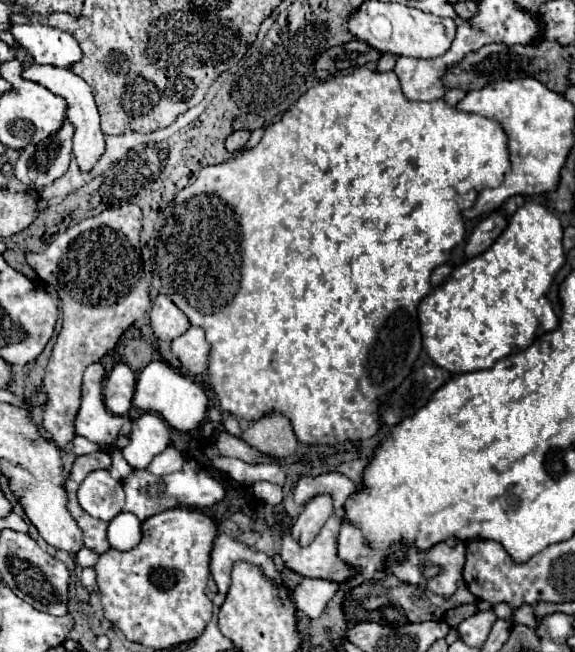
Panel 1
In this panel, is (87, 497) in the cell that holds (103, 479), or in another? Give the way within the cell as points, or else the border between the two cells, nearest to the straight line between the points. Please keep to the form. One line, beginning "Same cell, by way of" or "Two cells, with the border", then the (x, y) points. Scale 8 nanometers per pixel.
Same cell, by way of (94, 477)

